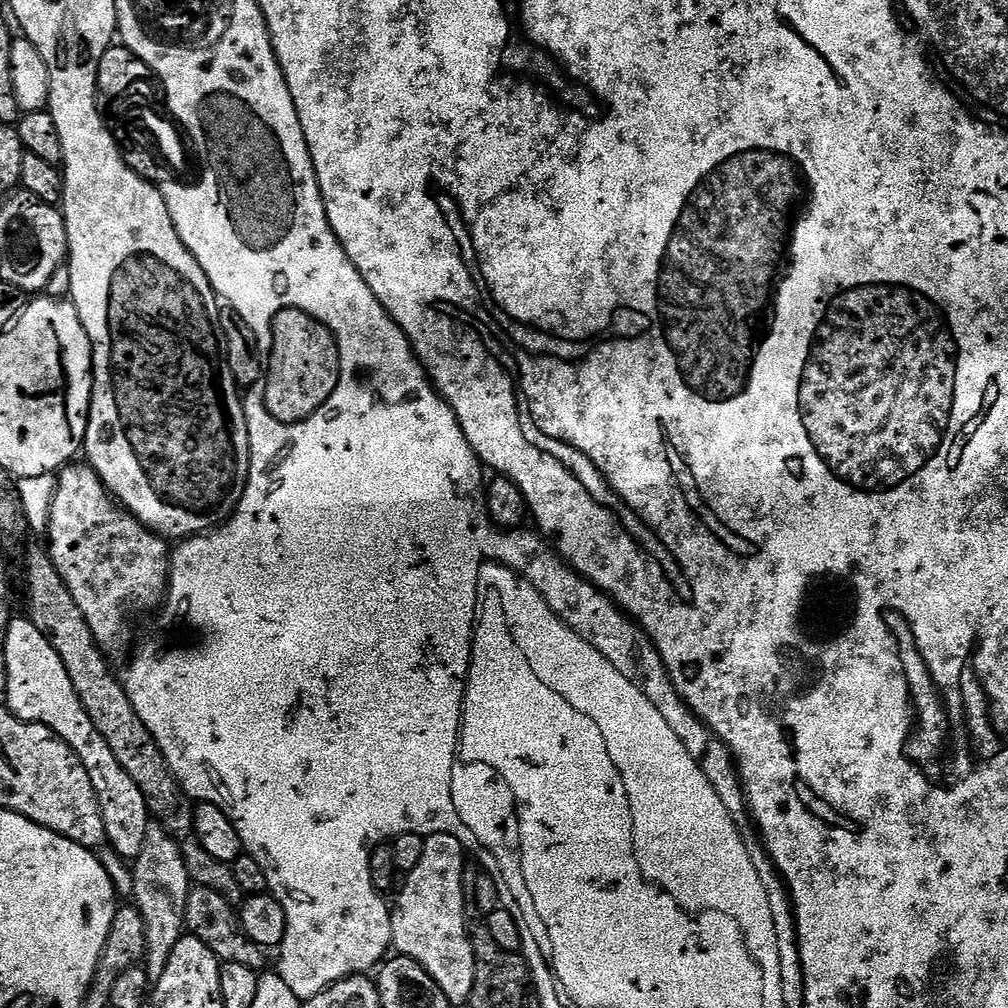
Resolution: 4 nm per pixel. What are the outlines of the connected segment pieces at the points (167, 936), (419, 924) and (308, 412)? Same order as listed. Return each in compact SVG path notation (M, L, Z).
M155 822L149 823L146 842L140 853L136 855L131 868L132 892L136 895L134 906L146 922L148 979L154 982L162 978L162 970L166 970L166 962L170 962L170 950L174 950L174 946L178 946L178 942L186 934L184 919L190 887L188 871L186 862L182 858L182 850L174 842L172 835L161 824Z
M436 832L424 837L422 858L399 889L400 908L393 907L392 948L409 956L430 974L453 1006L467 1005L472 998L476 954L464 917L462 874L466 849L458 838Z
M287 308L275 316L270 343L273 348L264 380L265 411L283 424L300 424L313 416L337 389L340 348L323 323L297 308Z

